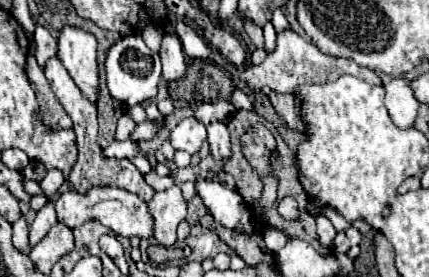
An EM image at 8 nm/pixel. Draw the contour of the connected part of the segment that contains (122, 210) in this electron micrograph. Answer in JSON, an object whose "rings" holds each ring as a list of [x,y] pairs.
{"rings":[[[92,188],[88,194],[78,194],[76,190],[62,192],[60,198],[56,200],[56,214],[58,220],[70,228],[84,224],[86,220],[100,220],[104,226],[114,230],[116,234],[124,238],[150,238],[152,228],[154,228],[154,218],[148,212],[148,206],[144,200],[140,200],[136,194],[120,190],[120,188]]]}

